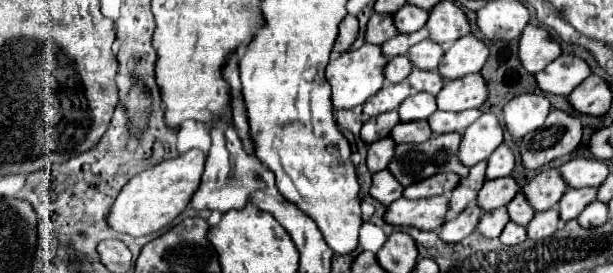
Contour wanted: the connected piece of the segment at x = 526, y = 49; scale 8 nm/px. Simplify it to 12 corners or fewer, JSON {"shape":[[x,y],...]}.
{"shape":[[526,26],[518,56],[536,74],[562,54],[558,42]]}

